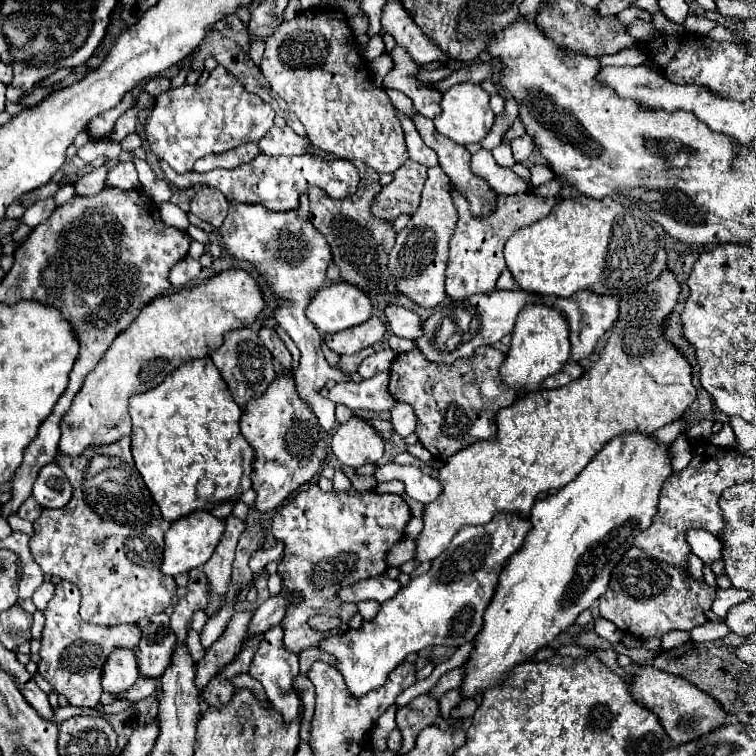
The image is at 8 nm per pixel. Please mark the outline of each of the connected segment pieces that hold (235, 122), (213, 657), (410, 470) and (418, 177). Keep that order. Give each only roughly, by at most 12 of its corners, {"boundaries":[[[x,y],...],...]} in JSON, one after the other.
{"boundaries":[[[220,65],[156,97],[150,149],[176,173],[260,141],[274,111]],[[252,611],[234,613],[222,637],[196,663],[196,687],[230,663],[242,647]],[[390,461],[374,473],[378,481],[402,481],[406,493],[430,503],[440,483],[416,465]],[[406,161],[382,189],[372,213],[414,213],[426,167]]]}

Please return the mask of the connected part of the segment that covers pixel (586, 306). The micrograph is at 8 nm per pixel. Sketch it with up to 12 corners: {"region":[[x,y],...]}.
{"region":[[618,297],[556,299],[572,361],[592,355],[620,315]]}

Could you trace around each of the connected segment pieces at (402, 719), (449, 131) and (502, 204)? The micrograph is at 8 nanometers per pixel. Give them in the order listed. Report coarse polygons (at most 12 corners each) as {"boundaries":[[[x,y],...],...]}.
{"boundaries":[[[426,693],[398,709],[396,725],[404,737],[400,755],[414,747],[416,735],[438,717],[438,701]],[[476,83],[450,87],[436,131],[480,143],[494,125],[490,95]],[[500,195],[474,217],[460,215],[450,239],[446,293],[494,291],[514,231],[550,215],[560,197]]]}

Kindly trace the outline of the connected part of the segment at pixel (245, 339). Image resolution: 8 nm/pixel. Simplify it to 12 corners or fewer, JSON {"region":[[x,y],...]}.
{"region":[[250,327],[228,331],[210,353],[244,407],[276,375]]}

